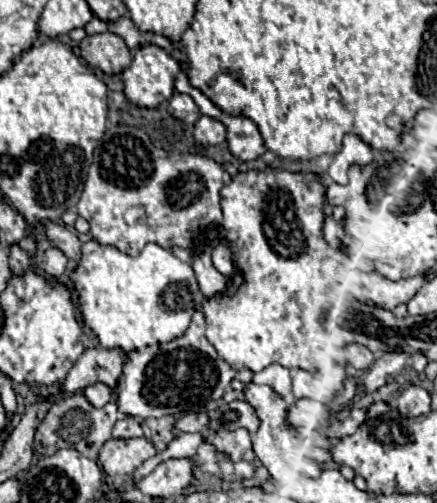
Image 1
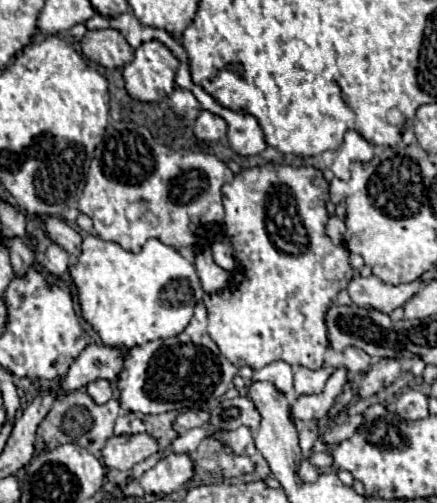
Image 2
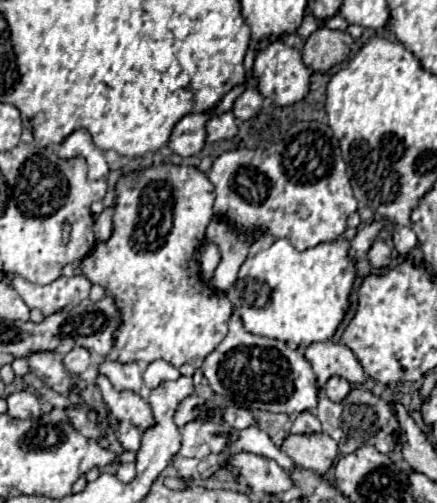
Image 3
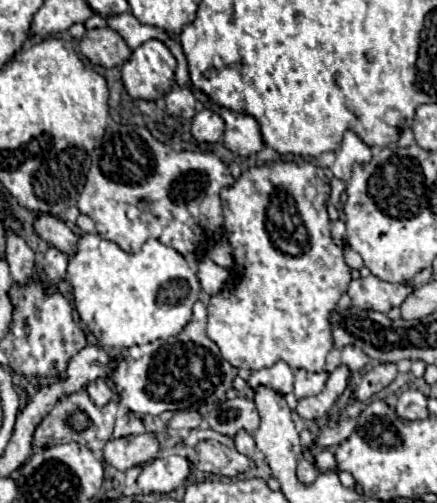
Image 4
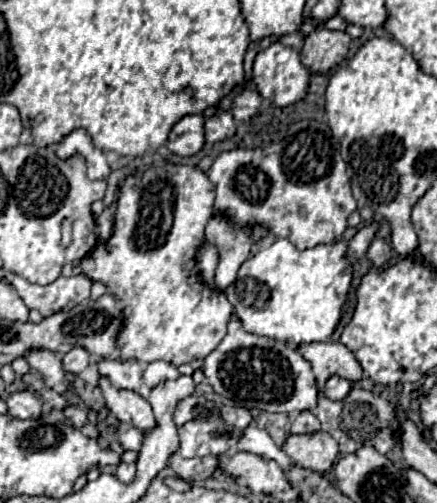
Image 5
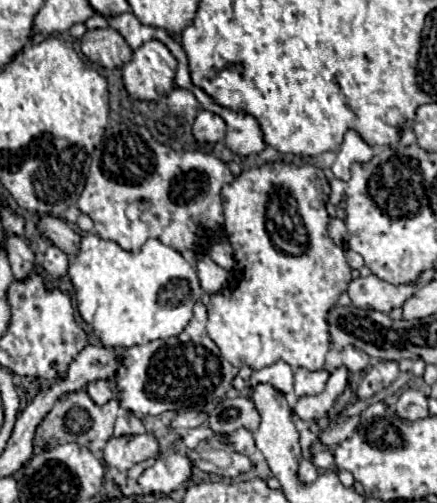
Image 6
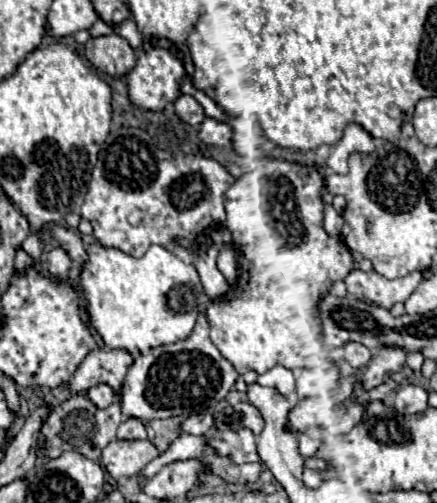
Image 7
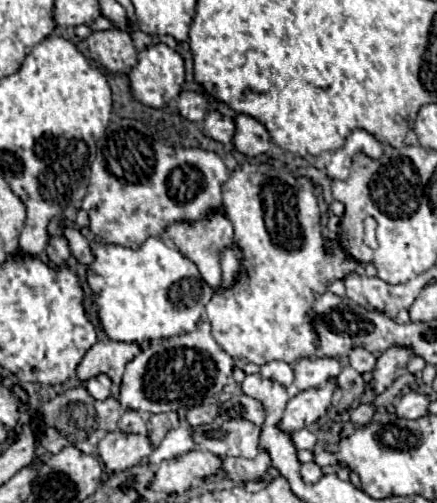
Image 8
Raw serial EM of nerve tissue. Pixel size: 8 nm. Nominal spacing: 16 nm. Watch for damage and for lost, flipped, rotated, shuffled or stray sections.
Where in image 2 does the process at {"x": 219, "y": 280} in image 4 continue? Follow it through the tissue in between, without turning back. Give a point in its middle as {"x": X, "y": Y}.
{"x": 213, "y": 278}

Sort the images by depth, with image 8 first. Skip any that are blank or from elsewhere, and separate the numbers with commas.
8, 5, 3, 7, 1, 2, 6, 4

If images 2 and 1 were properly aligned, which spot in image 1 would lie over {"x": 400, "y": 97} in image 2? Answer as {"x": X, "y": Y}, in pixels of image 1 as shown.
{"x": 398, "y": 101}

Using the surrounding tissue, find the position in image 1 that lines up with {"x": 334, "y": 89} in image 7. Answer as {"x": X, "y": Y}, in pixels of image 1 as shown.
{"x": 334, "y": 99}

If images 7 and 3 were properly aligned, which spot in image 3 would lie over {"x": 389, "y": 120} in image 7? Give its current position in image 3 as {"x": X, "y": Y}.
{"x": 45, "y": 126}

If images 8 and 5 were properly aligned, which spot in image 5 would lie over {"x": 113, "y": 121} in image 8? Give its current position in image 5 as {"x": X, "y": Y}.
{"x": 323, "y": 121}

